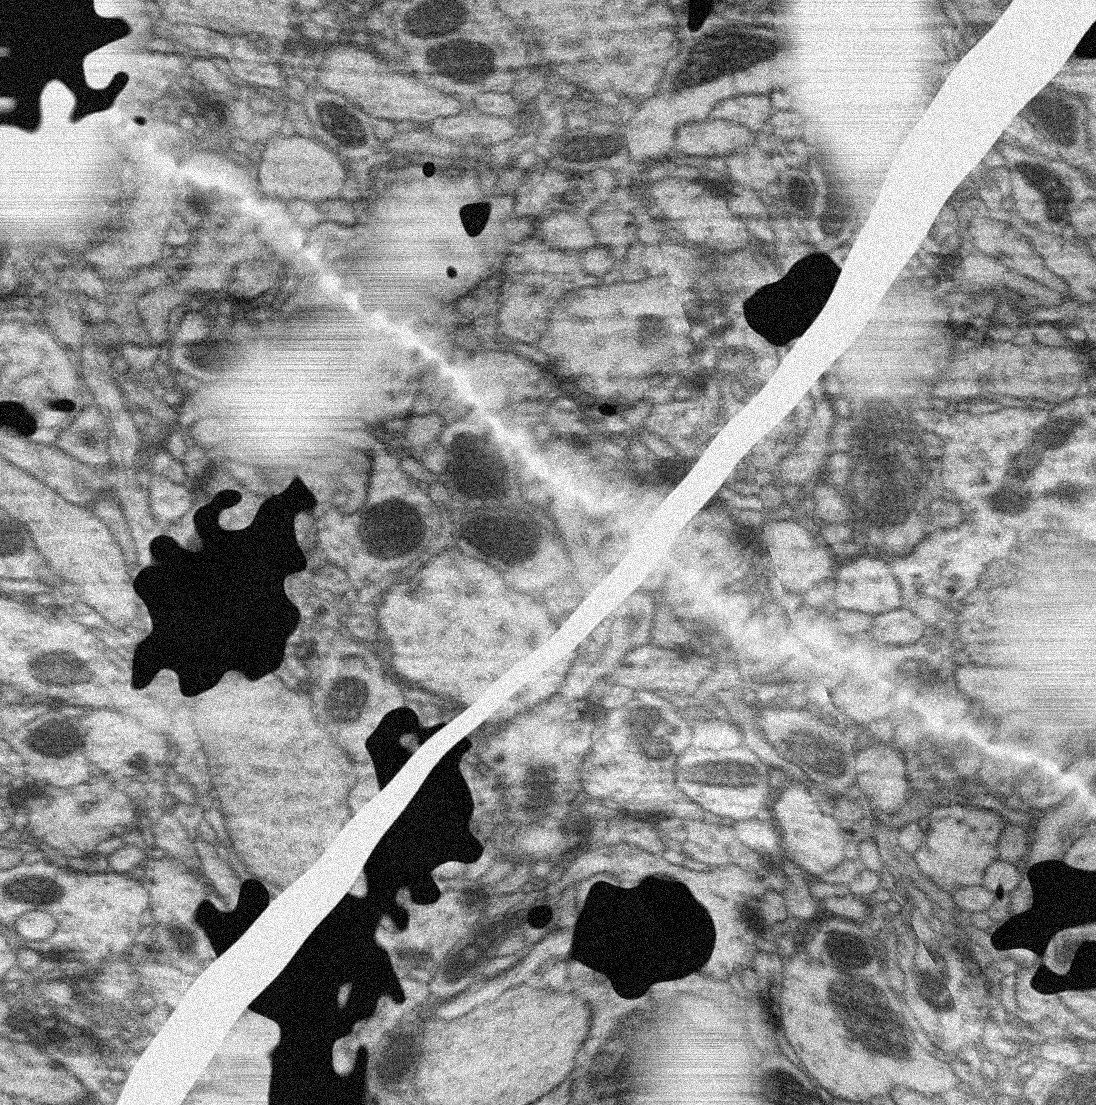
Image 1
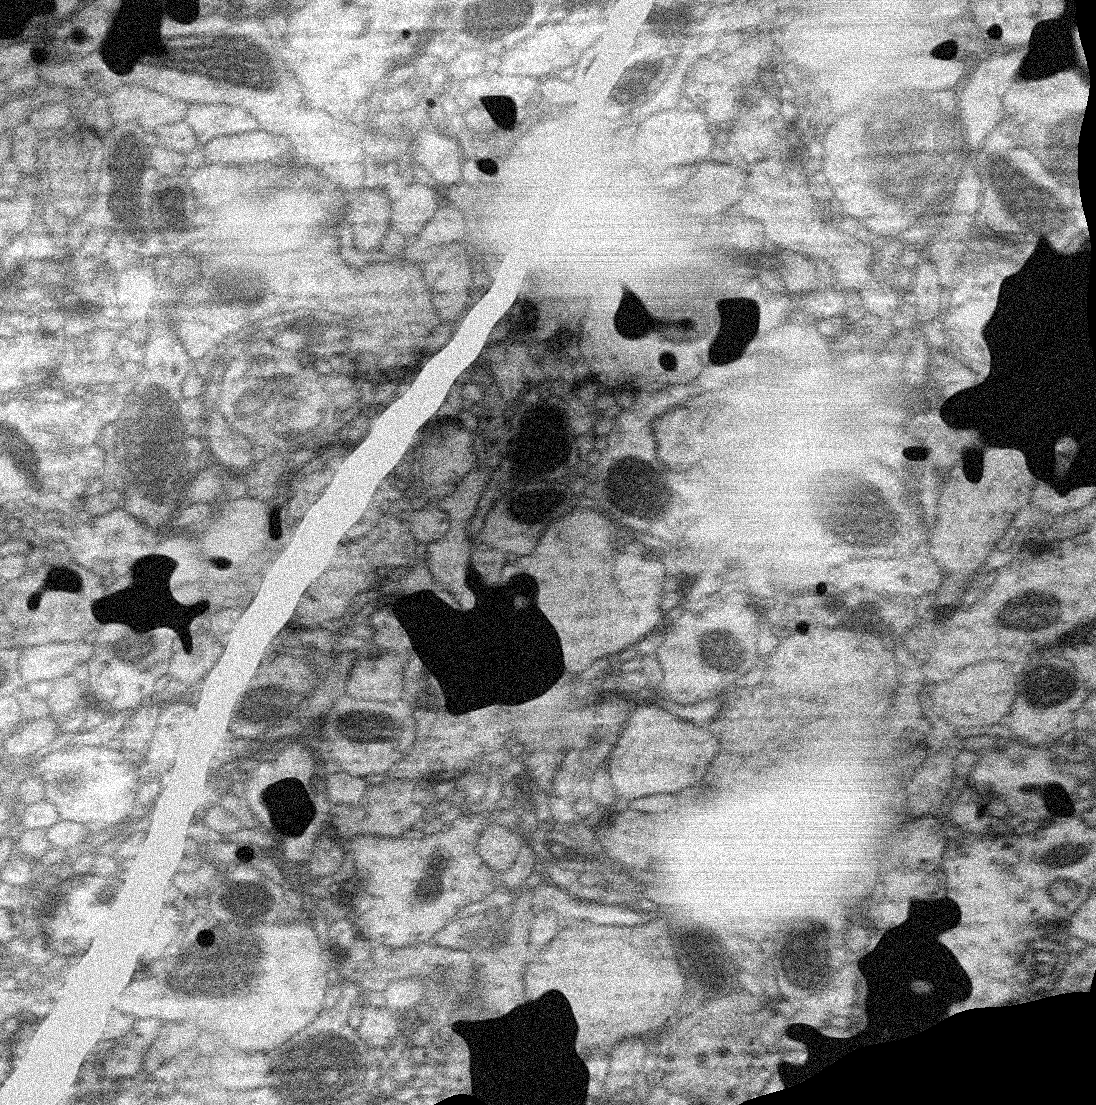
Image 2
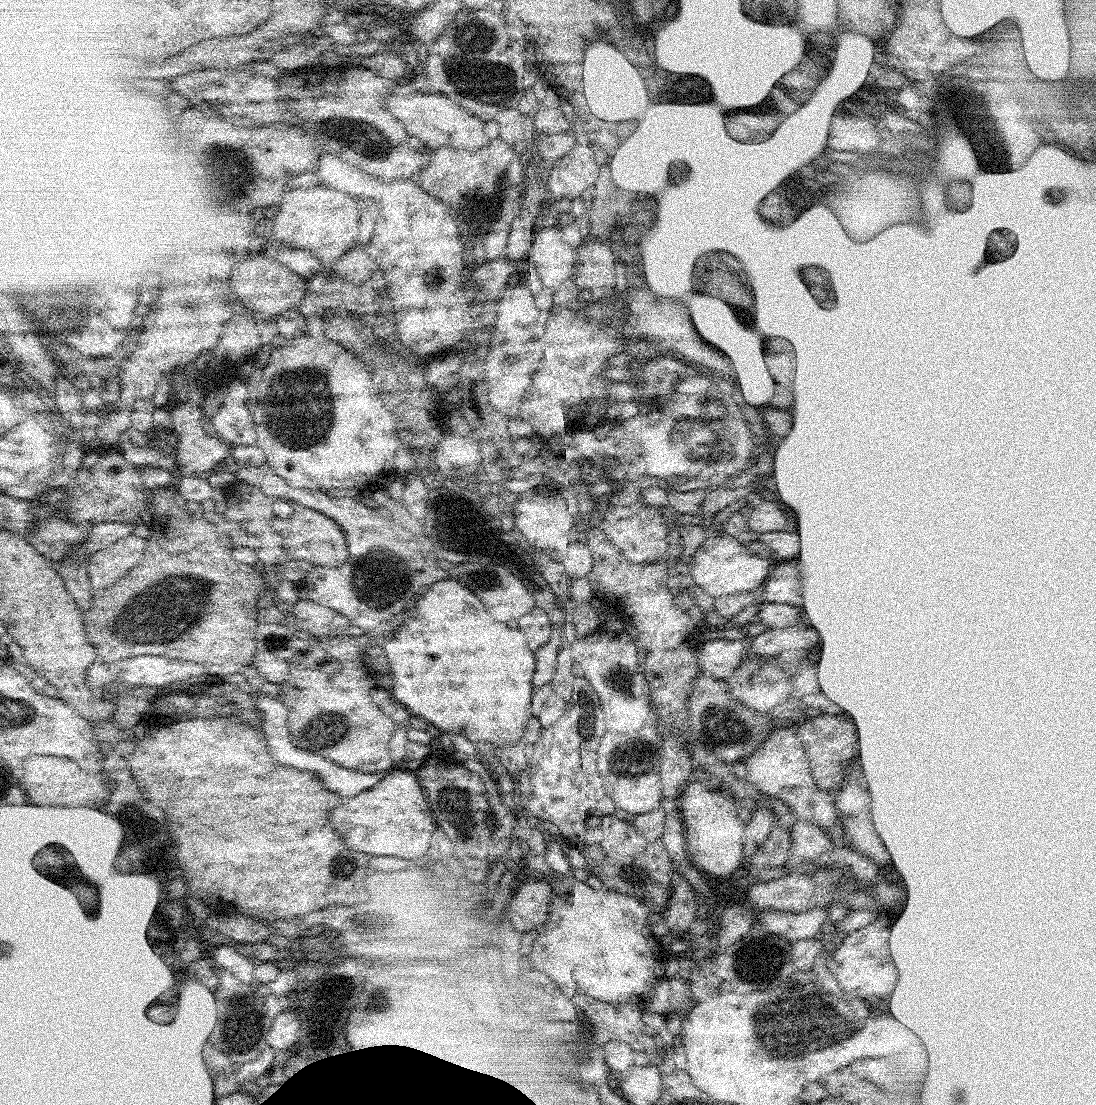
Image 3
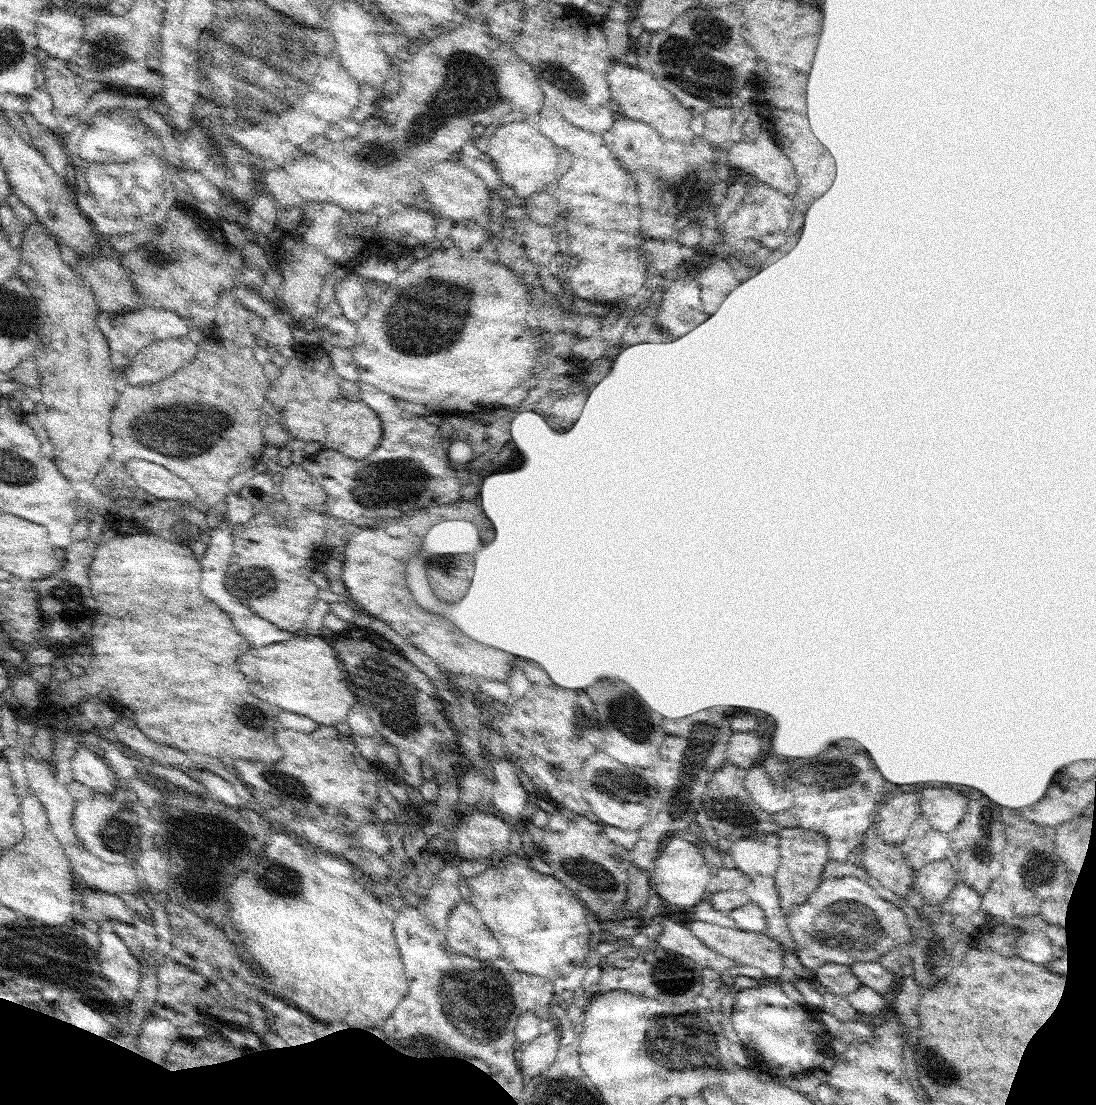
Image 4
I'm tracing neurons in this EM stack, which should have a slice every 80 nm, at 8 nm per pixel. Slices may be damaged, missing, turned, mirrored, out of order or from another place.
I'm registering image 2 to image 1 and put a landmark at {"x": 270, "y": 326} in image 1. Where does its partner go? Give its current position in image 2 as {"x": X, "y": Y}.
{"x": 728, "y": 280}

